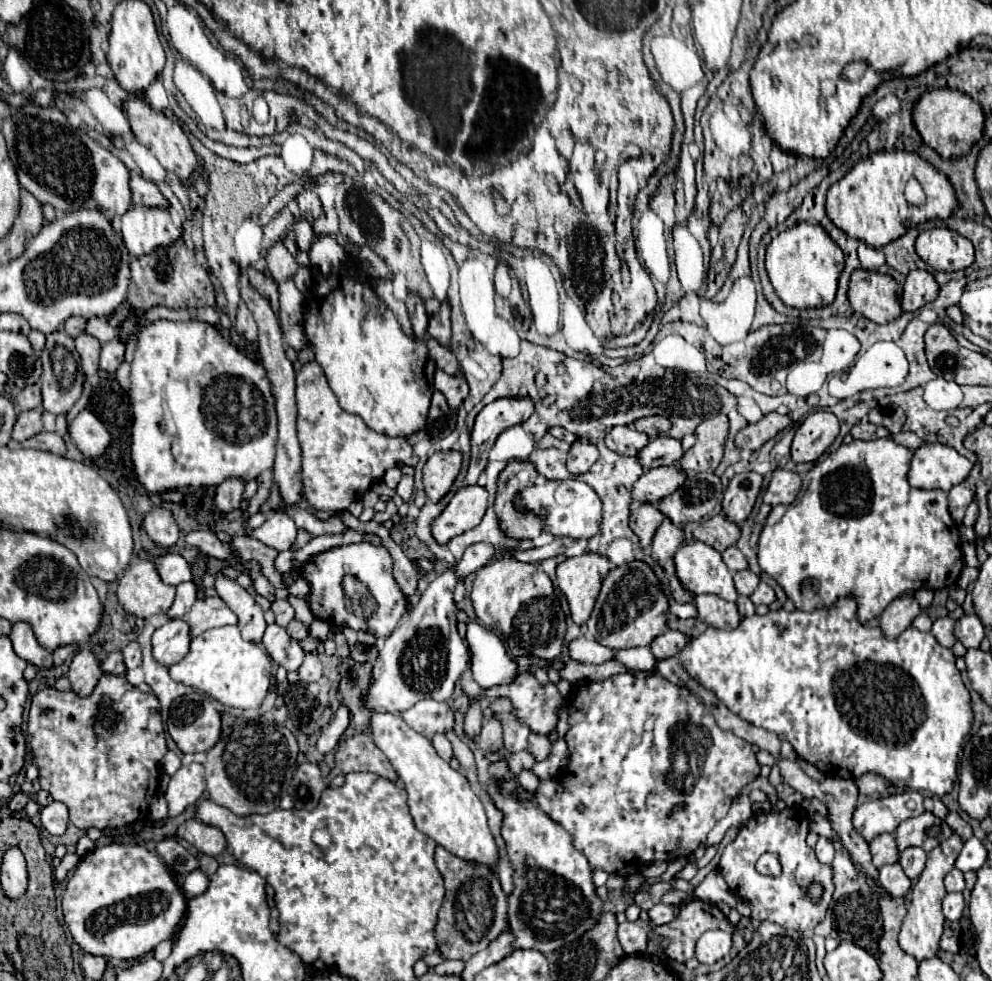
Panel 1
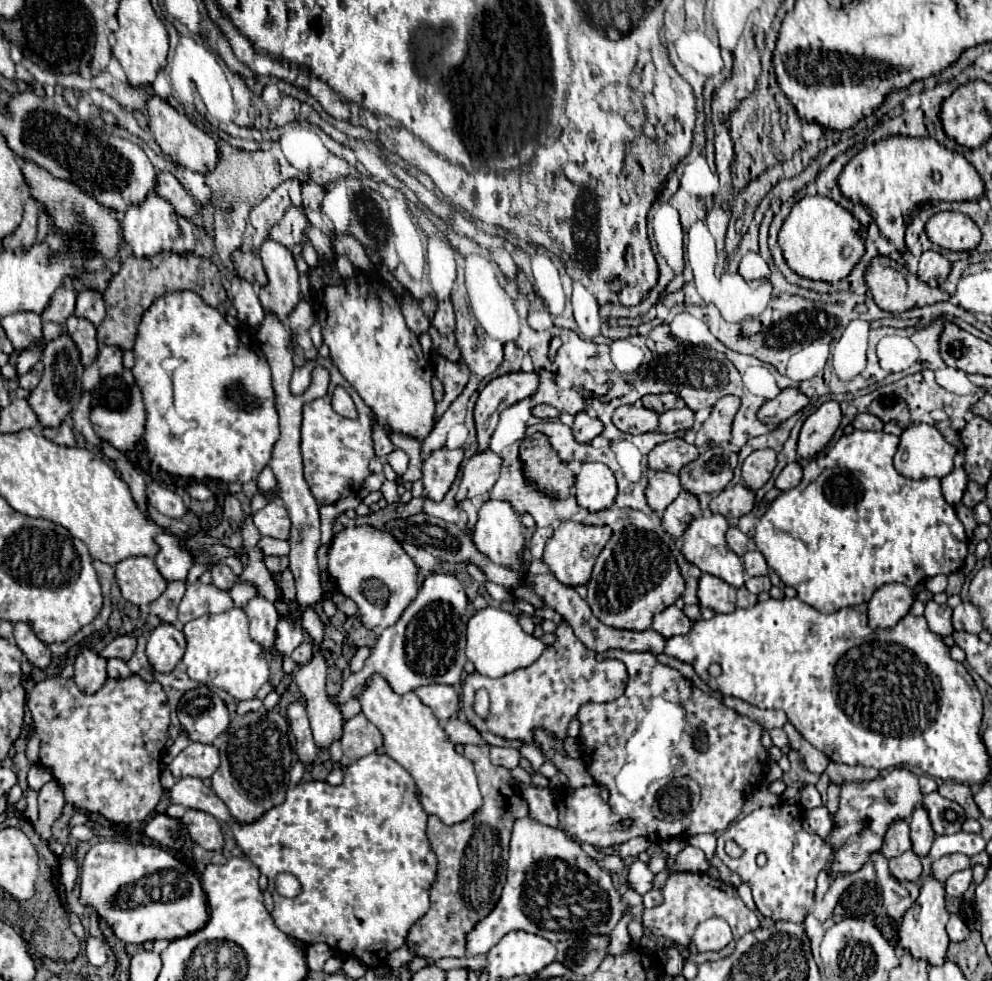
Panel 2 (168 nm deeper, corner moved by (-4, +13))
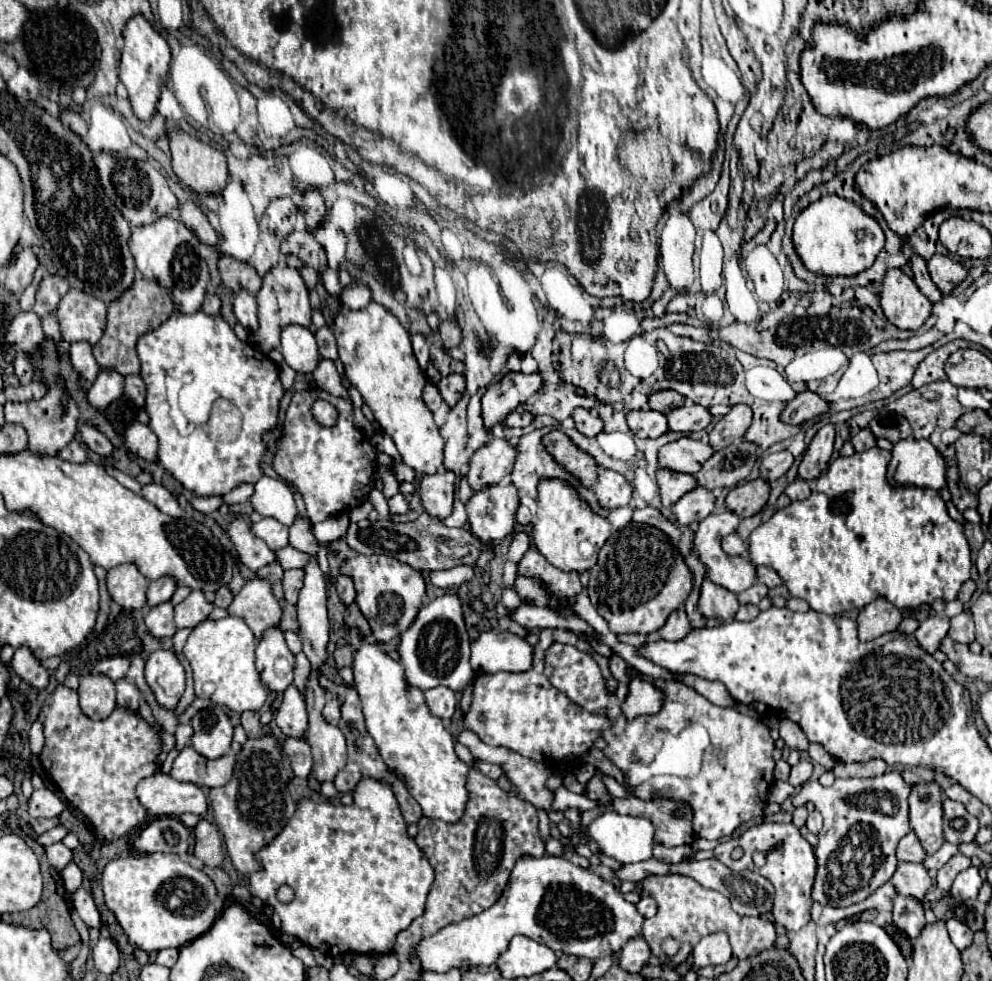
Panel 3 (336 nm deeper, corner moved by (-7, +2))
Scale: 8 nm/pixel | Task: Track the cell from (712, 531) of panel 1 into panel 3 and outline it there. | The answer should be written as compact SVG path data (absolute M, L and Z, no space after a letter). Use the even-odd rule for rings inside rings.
M753 479L747 483L739 483L733 487L725 499L727 509L735 511L739 517L751 517L763 509L769 499L769 483L767 479Z

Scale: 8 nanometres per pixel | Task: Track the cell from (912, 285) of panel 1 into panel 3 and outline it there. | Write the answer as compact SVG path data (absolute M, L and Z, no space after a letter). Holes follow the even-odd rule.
M933 255L927 261L927 269L931 273L933 283L947 295L951 293L961 281L967 279L967 269L961 263L951 261L947 255Z

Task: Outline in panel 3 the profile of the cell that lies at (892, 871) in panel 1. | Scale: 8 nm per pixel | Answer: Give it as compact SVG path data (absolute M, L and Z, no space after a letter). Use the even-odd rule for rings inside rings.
M899 863L895 875L891 877L891 883L895 885L899 895L923 899L927 889L931 887L931 877L919 863Z

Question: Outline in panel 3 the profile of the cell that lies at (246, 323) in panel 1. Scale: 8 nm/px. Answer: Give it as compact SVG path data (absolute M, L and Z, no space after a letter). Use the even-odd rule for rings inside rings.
M239 291L233 299L233 313L237 317L237 321L249 331L255 333L259 329L259 321L257 321L257 303L255 303L255 295L251 295L249 291Z

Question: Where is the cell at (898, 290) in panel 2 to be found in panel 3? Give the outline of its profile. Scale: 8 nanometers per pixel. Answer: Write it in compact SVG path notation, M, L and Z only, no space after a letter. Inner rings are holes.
M903 269L887 271L879 295L887 319L899 329L917 331L931 315L931 301Z

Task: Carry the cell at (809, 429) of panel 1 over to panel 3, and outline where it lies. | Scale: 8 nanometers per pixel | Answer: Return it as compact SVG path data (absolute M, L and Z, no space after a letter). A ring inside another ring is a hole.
M825 425L819 429L819 433L811 441L811 445L809 445L809 449L803 455L803 461L799 465L801 479L813 481L827 469L831 453L833 453L833 439L835 439L833 425Z

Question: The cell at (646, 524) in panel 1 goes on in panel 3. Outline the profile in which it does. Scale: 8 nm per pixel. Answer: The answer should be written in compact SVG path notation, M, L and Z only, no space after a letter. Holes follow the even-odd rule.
M669 469L657 471L657 483L659 483L661 499L663 499L665 507L671 507L685 493L689 493L693 487L697 487L697 479L693 475L685 475L679 471L669 471Z

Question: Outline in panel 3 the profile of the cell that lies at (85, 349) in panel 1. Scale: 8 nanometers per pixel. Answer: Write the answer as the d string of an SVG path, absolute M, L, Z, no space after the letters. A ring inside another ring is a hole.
M79 341L79 343L73 343L71 345L71 351L69 351L69 357L71 357L71 365L73 369L79 373L79 377L85 381L85 385L81 385L85 391L89 391L89 387L93 385L97 373L99 373L99 365L93 357L93 347L85 341Z

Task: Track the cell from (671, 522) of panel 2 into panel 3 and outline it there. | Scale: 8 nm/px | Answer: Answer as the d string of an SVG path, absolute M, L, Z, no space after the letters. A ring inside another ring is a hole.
M697 485L693 491L685 493L677 503L673 503L671 511L677 523L687 525L691 529L697 527L701 519L705 519L715 509L715 495L713 491Z

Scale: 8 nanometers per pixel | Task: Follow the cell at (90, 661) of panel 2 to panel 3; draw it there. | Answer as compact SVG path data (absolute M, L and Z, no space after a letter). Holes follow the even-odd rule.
M85 675L81 677L79 685L79 703L81 711L91 717L91 719L107 719L113 709L117 707L115 703L115 683L105 677L105 675Z

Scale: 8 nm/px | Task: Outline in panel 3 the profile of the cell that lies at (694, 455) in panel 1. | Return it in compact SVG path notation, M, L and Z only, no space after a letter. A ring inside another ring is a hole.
M733 405L733 409L721 417L713 431L709 433L709 443L715 451L731 445L735 439L741 439L753 421L753 411L749 405Z

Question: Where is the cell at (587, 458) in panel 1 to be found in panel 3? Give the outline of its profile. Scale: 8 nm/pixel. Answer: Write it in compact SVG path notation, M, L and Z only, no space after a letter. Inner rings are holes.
M577 407L573 411L573 421L575 421L575 427L587 435L587 437L597 437L601 431L603 431L603 421L599 415L593 415L589 409L583 409L583 407Z

